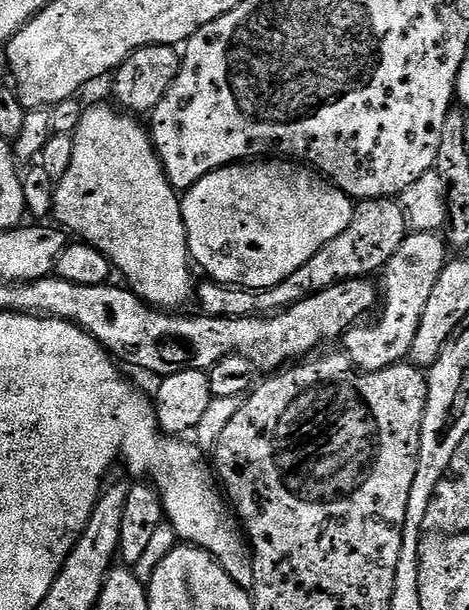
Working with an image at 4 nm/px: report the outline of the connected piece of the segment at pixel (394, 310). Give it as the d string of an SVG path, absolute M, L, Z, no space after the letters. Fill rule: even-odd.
M418 231L406 234L403 245L389 258L383 268L383 307L385 312L378 323L370 327L354 325L343 336L344 354L348 355L359 371L382 371L402 362L408 356L411 345L415 345L415 333L419 333L419 321L423 321L423 309L431 298L431 289L439 281L439 273L445 268L447 243L440 234Z

